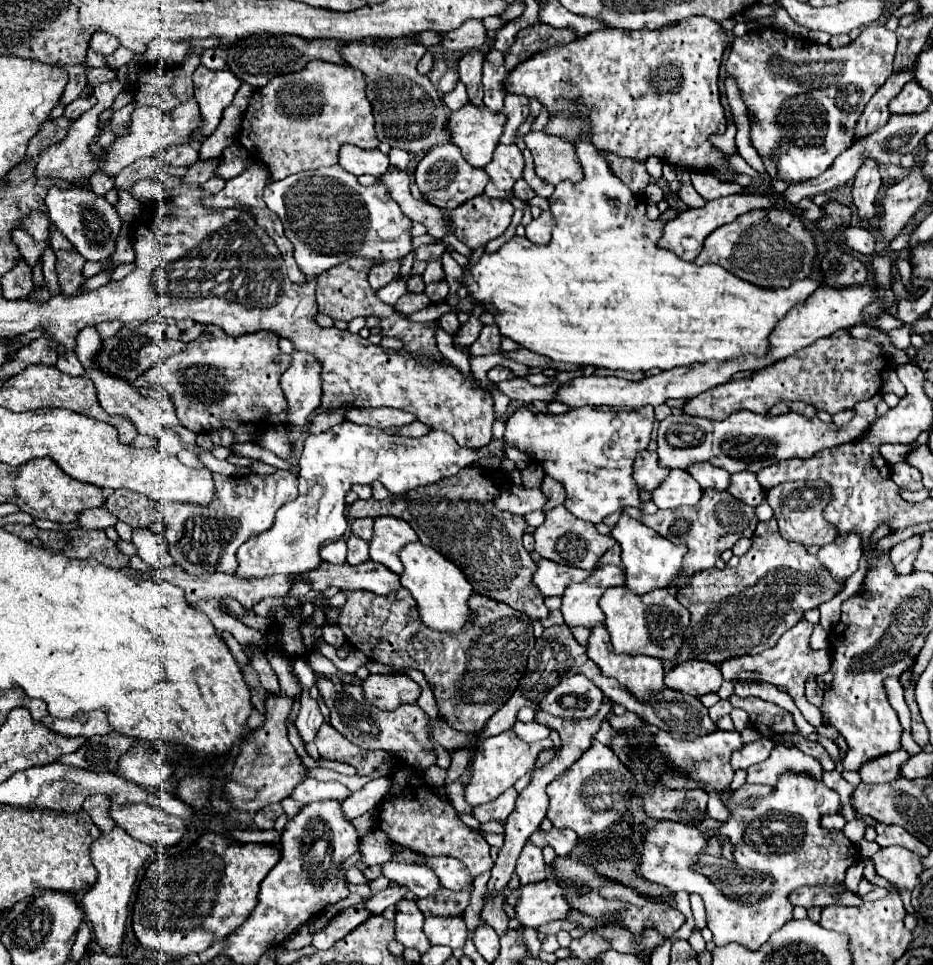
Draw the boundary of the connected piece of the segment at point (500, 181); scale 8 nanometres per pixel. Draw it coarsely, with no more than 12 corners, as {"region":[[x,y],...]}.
{"region":[[499,145],[485,171],[485,195],[511,199],[523,177],[517,147]]}

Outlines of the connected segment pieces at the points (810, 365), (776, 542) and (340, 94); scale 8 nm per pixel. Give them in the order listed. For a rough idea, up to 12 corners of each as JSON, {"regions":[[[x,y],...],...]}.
{"regions":[[[841,329],[683,413],[721,421],[805,401],[837,415],[877,395],[889,359]],[[759,523],[735,569],[677,593],[677,663],[757,655],[841,591]],[[311,61],[253,91],[239,143],[273,179],[379,147],[365,75]]]}

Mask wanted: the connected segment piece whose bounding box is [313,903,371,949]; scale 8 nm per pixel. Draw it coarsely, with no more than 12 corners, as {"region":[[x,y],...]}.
{"region":[[353,905],[339,911],[321,931],[313,947],[329,949],[371,913]]}

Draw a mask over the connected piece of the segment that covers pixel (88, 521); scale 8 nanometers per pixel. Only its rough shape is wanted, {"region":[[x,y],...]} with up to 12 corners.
{"region":[[105,507],[77,517],[83,529],[107,529],[117,523]]}

